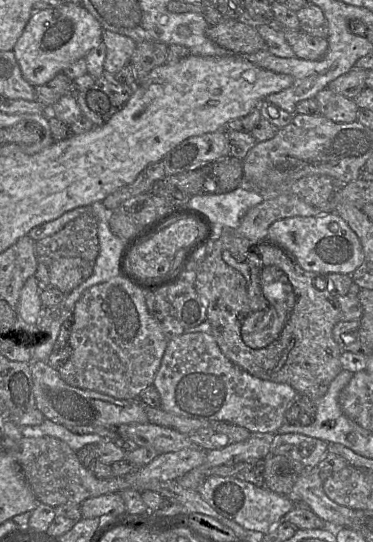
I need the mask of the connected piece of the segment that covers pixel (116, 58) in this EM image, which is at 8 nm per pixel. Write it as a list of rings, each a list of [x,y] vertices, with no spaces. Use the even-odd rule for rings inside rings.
[[[103,30],[102,43],[106,47],[104,71],[106,75],[113,75],[130,63],[136,42],[124,35]]]

